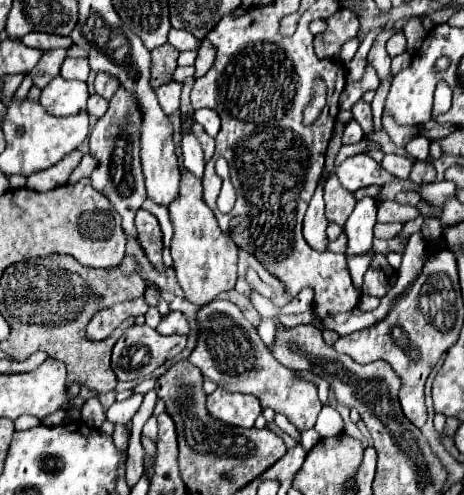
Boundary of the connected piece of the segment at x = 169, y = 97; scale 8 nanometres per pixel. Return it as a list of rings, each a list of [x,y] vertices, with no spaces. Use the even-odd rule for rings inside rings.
[[[170,81],[170,83],[164,83],[156,89],[156,95],[158,95],[158,101],[160,101],[160,107],[166,115],[174,113],[178,107],[180,107],[180,93],[182,93],[182,83],[176,83],[176,81]]]

